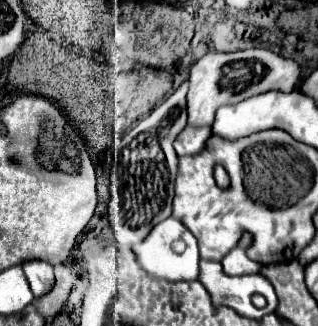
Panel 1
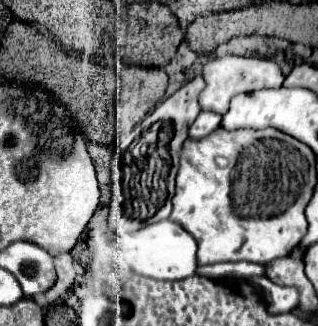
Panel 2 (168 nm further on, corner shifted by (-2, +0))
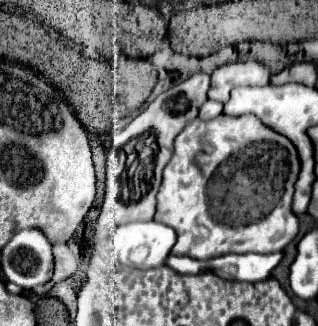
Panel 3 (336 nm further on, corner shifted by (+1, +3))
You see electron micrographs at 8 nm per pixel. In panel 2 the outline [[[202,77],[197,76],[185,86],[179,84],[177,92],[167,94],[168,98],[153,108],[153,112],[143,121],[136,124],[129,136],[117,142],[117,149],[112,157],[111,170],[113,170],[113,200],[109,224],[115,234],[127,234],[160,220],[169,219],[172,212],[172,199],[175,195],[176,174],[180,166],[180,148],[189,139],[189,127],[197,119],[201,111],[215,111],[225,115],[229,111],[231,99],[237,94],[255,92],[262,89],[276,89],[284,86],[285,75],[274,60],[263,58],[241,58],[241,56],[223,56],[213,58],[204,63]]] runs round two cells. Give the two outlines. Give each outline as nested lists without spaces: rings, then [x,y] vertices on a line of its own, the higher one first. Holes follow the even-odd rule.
[[[223,56],[204,63],[202,77],[206,82],[200,95],[202,111],[215,111],[225,115],[229,111],[231,99],[237,94],[255,92],[262,89],[276,89],[284,86],[285,75],[274,60],[263,58],[241,58],[241,56]]]
[[[201,76],[193,78],[185,86],[179,84],[177,92],[167,94],[168,98],[153,108],[153,112],[143,121],[136,124],[129,136],[121,138],[117,142],[117,149],[112,157],[111,170],[113,170],[113,200],[111,200],[111,212],[109,224],[115,234],[127,234],[140,228],[146,228],[150,224],[156,224],[160,220],[169,219],[172,212],[172,199],[175,195],[176,174],[180,166],[180,148],[189,139],[189,127],[197,119],[202,111],[200,95],[205,89],[206,82]]]

